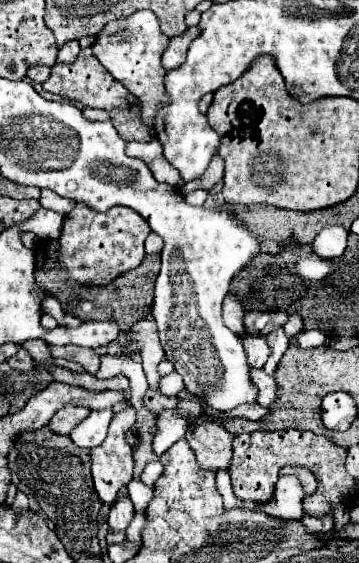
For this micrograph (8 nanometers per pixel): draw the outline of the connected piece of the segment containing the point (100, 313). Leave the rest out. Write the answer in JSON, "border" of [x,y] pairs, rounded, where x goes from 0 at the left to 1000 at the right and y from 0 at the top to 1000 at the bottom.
{"border":[[[114,425],[92,446],[97,446],[103,506],[114,513],[125,513],[125,520],[148,524],[170,538],[170,545],[187,560],[203,560],[226,570],[315,567],[331,574],[337,588],[354,588],[370,577],[370,570],[382,570],[393,560],[404,560],[404,552],[421,552],[426,510],[432,510],[432,496],[437,496],[443,474],[448,474],[443,453],[404,453],[398,467],[382,478],[343,485],[337,492],[326,492],[304,506],[270,510],[270,506],[214,506],[187,496],[187,485],[175,481],[164,456],[159,456],[159,428]]]}

